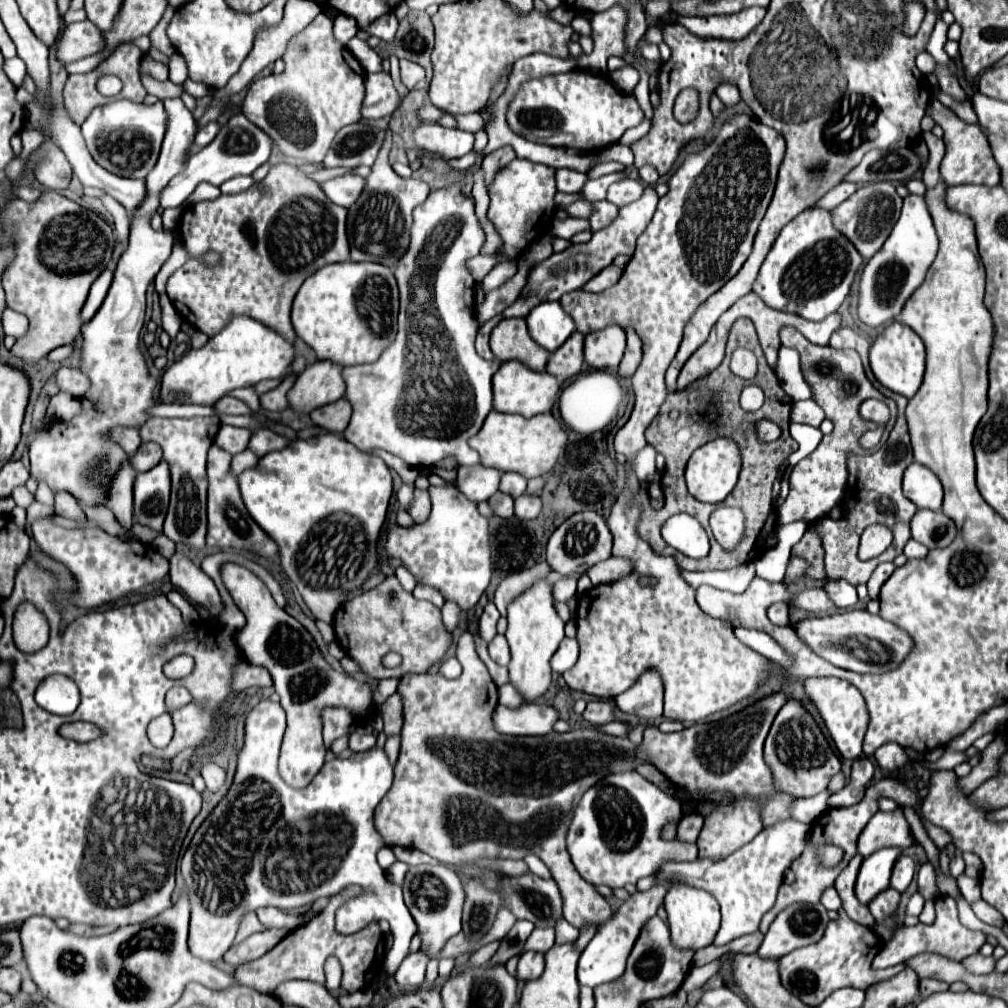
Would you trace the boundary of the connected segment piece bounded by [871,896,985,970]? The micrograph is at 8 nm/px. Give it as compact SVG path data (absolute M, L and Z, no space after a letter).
M939 896L935 900L935 912L937 912L937 918L931 926L917 924L913 928L907 928L907 926L897 928L893 938L873 958L871 966L875 970L889 968L889 966L895 966L895 964L903 964L909 958L917 956L917 954L925 954L925 952L935 952L935 954L941 954L941 956L947 956L951 960L961 962L963 958L979 952L979 948L985 944L985 934L983 932L973 932L973 930L967 930L965 926L961 926L961 922L957 918L957 906L955 906L955 900L951 896Z

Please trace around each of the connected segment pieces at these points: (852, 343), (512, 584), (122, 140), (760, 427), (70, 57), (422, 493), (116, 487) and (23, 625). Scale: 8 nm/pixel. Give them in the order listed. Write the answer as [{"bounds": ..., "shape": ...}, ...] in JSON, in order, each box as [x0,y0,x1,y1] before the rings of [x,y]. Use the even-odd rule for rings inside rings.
[{"bounds":[829,328,871,374],"shape":[[[841,328],[841,330],[837,330],[831,336],[829,346],[837,348],[837,350],[841,350],[841,348],[855,348],[861,354],[861,358],[863,358],[865,372],[867,374],[871,372],[871,368],[869,368],[869,348],[871,348],[871,342],[863,334],[859,334],[857,330],[853,330],[853,328]]]},{"bounds":[495,562,549,614],"shape":[[[541,562],[533,568],[527,568],[523,572],[517,572],[517,574],[511,574],[509,578],[505,578],[499,586],[497,586],[497,592],[495,592],[495,606],[501,614],[505,614],[507,610],[507,604],[519,596],[523,590],[529,588],[529,584],[535,584],[535,580],[541,580],[543,576],[549,574],[549,564],[547,562]]]},{"bounds":[81,100,167,178],"shape":[[[117,100],[107,106],[95,108],[89,114],[89,118],[81,124],[81,130],[87,148],[99,166],[123,178],[145,178],[153,170],[159,158],[161,140],[165,134],[165,122],[167,114],[163,112],[161,102],[145,106],[129,100]],[[115,146],[117,146],[117,160],[115,160]]]},{"bounds":[757,420,781,442],"shape":[[[763,420],[763,422],[757,424],[757,432],[759,432],[759,438],[761,438],[761,440],[771,442],[771,440],[779,438],[781,428],[779,428],[777,424],[773,424],[773,422],[765,422],[765,420]]]},{"bounds":[57,20,105,64],"shape":[[[83,20],[65,28],[63,38],[57,46],[57,58],[63,64],[69,64],[79,58],[101,52],[105,48],[103,44],[105,44],[103,32],[91,20]]]},{"bounds":[409,488,431,522],"shape":[[[415,488],[413,492],[413,500],[409,504],[409,514],[415,522],[423,522],[431,512],[431,500],[429,500],[429,492],[427,490],[419,490]]]},{"bounds":[107,462,135,530],"shape":[[[125,462],[125,466],[119,470],[119,476],[115,476],[109,492],[107,506],[113,510],[115,518],[125,530],[131,530],[131,510],[133,510],[133,480],[135,480],[135,470]]]},{"bounds":[12,604,47,652],"shape":[[[23,604],[17,609],[12,629],[14,642],[22,652],[36,652],[47,644],[47,622],[35,608],[31,608],[31,604]]]}]

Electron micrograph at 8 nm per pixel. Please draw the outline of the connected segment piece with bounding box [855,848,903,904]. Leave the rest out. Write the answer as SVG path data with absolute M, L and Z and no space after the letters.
M881 848L863 860L855 884L855 894L863 904L867 904L871 896L877 896L877 892L889 886L891 870L901 854L903 848Z

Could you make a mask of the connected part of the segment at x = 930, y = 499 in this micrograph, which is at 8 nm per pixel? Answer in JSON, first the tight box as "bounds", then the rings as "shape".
{"bounds":[903,462,943,510],"shape":[[[913,462],[903,476],[905,496],[917,504],[917,508],[941,510],[943,504],[943,486],[941,480],[927,466]]]}

